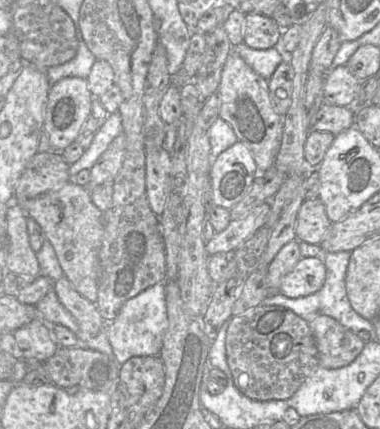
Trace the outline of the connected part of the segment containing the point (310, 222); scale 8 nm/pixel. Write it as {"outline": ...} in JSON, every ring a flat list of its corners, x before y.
{"outline":[[319,198,305,199,297,214,296,239,320,245,331,225,322,201]]}

